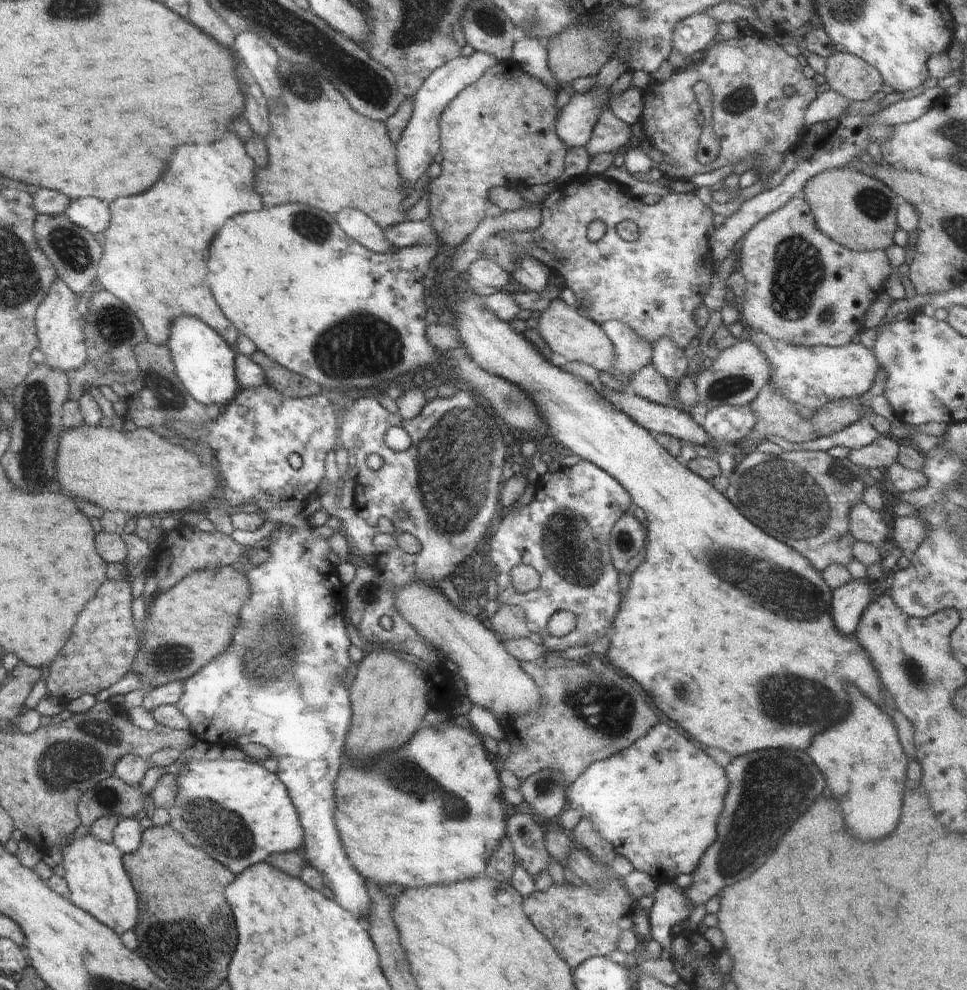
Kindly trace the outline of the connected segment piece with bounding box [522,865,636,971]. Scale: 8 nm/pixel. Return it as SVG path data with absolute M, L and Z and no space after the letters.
M605 866L606 880L598 886L587 883L574 886L573 883L558 886L554 883L548 890L536 891L528 898L522 898L522 910L528 920L542 930L554 950L572 968L578 968L587 958L607 957L617 949L621 930L618 920L629 915L635 900L624 888L623 881Z

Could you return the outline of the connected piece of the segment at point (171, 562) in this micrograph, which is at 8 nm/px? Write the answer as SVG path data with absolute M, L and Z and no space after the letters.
M183 524L179 528L163 534L151 558L153 564L150 576L158 578L160 591L168 590L196 570L212 570L232 566L243 553L247 553L248 549L248 547L234 541L231 536L215 529L212 532L206 532Z

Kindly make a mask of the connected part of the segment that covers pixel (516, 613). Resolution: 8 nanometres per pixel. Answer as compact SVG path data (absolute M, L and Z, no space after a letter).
M500 605L497 612L490 618L492 631L500 640L530 637L526 614L520 606Z

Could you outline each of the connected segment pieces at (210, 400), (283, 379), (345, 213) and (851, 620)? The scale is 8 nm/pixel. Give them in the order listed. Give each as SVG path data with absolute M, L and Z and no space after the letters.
M180 316L172 324L170 334L172 340L168 340L167 347L171 350L176 374L190 396L212 408L216 404L217 411L224 409L240 391L235 375L235 350L224 342L214 328L192 316Z
M262 351L254 352L251 359L264 370L265 385L286 398L308 398L322 391L316 382L280 366Z
M342 210L342 214L336 216L340 228L354 239L354 242L365 246L375 253L388 253L390 242L384 238L382 229L374 220L370 220L364 212L358 210Z
M852 579L846 586L835 588L832 596L832 622L846 636L856 635L862 612L870 604L867 579Z

